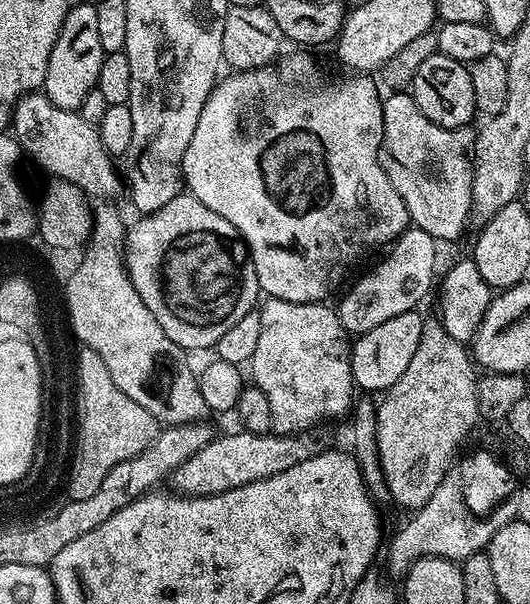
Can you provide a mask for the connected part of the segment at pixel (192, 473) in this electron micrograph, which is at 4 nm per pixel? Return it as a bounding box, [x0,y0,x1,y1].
[171,432,326,497]

